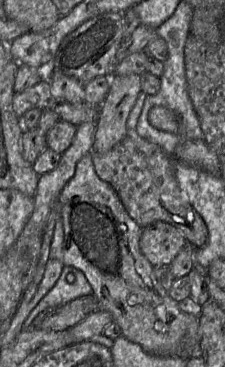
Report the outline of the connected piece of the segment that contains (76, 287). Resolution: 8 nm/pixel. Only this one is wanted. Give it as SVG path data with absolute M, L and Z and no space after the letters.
M65 266L56 284L29 314L23 329L32 327L41 313L55 310L76 298L91 294L92 287L84 273L75 267Z

